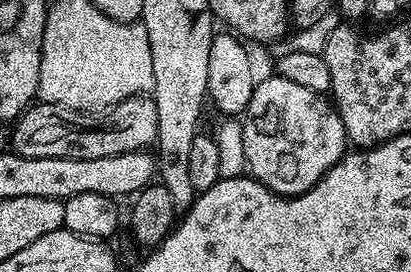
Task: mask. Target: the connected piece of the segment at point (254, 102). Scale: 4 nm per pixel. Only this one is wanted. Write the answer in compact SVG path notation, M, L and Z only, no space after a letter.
M263 77L256 83L243 113L243 151L248 173L276 194L307 192L347 153L343 120L324 94L311 92L295 80Z

